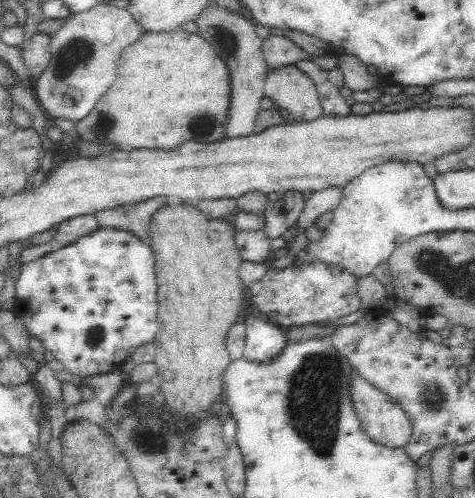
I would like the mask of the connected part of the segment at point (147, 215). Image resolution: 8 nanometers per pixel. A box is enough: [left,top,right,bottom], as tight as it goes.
[95,197,173,245]

